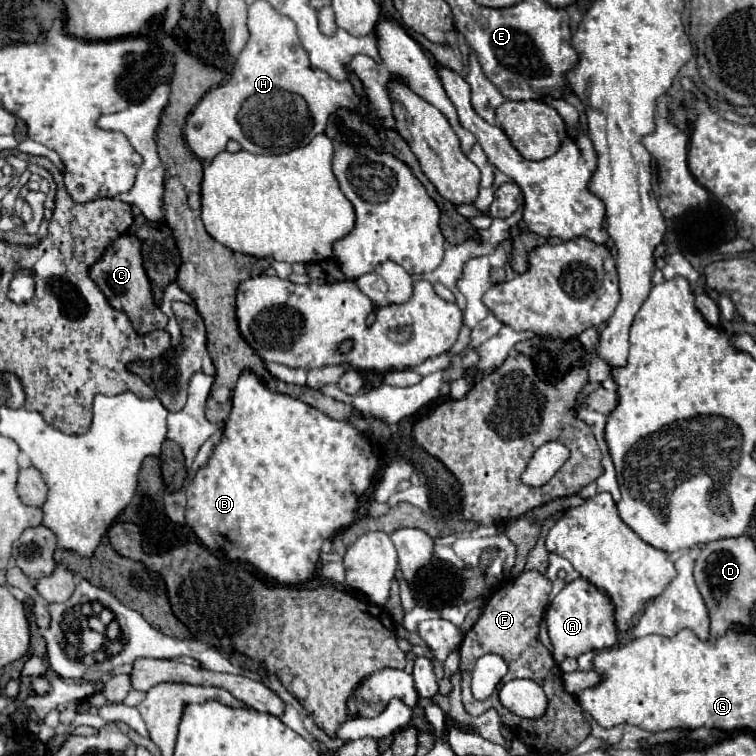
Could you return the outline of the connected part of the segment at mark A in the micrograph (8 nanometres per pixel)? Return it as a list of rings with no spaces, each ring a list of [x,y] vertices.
[[[581,577],[567,583],[551,601],[549,637],[557,663],[561,663],[565,657],[579,657],[581,653],[591,649],[601,651],[613,647],[619,641],[619,629],[615,625],[615,609],[609,595]]]

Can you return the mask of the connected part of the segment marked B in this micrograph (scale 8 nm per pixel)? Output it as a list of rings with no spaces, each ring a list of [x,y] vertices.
[[[241,373],[235,389],[233,389],[233,409],[231,415],[225,423],[225,433],[221,443],[215,447],[209,465],[199,469],[199,473],[195,475],[195,479],[191,481],[189,489],[187,489],[187,507],[185,507],[185,519],[187,525],[195,531],[195,535],[201,539],[203,545],[207,545],[209,549],[223,549],[227,557],[231,559],[241,559],[247,561],[251,565],[255,565],[257,569],[261,569],[265,575],[273,577],[277,583],[283,585],[299,585],[305,583],[313,571],[315,565],[319,561],[321,555],[321,543],[325,539],[329,539],[331,535],[335,535],[337,531],[349,527],[349,523],[353,521],[353,515],[359,507],[359,499],[365,493],[371,475],[377,471],[377,465],[380,464],[380,457],[373,448],[375,443],[369,439],[365,439],[349,421],[335,421],[327,415],[323,415],[321,411],[317,411],[315,407],[309,407],[303,401],[297,401],[293,397],[287,395],[279,395],[279,393],[271,393],[261,381],[259,377],[255,377],[255,373]]]

